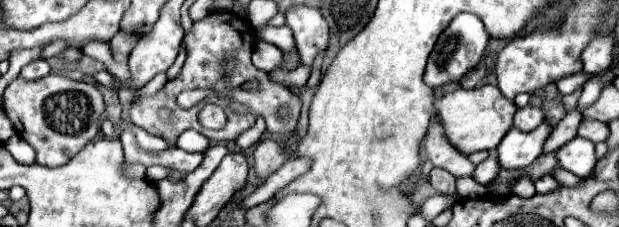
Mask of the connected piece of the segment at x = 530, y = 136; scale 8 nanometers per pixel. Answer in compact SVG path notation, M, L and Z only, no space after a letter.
M542 122L532 132L520 132L516 128L508 130L508 134L502 138L502 142L496 148L498 164L502 170L520 170L530 166L540 154L542 146L550 134L550 126Z

